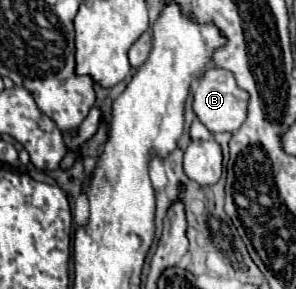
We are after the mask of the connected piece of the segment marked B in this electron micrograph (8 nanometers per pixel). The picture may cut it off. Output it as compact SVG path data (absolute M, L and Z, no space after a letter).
M206 69L201 76L192 83L193 113L199 117L199 121L211 131L211 133L225 133L225 131L237 131L245 121L245 105L247 105L247 93L237 89L237 83L229 71L223 69Z

